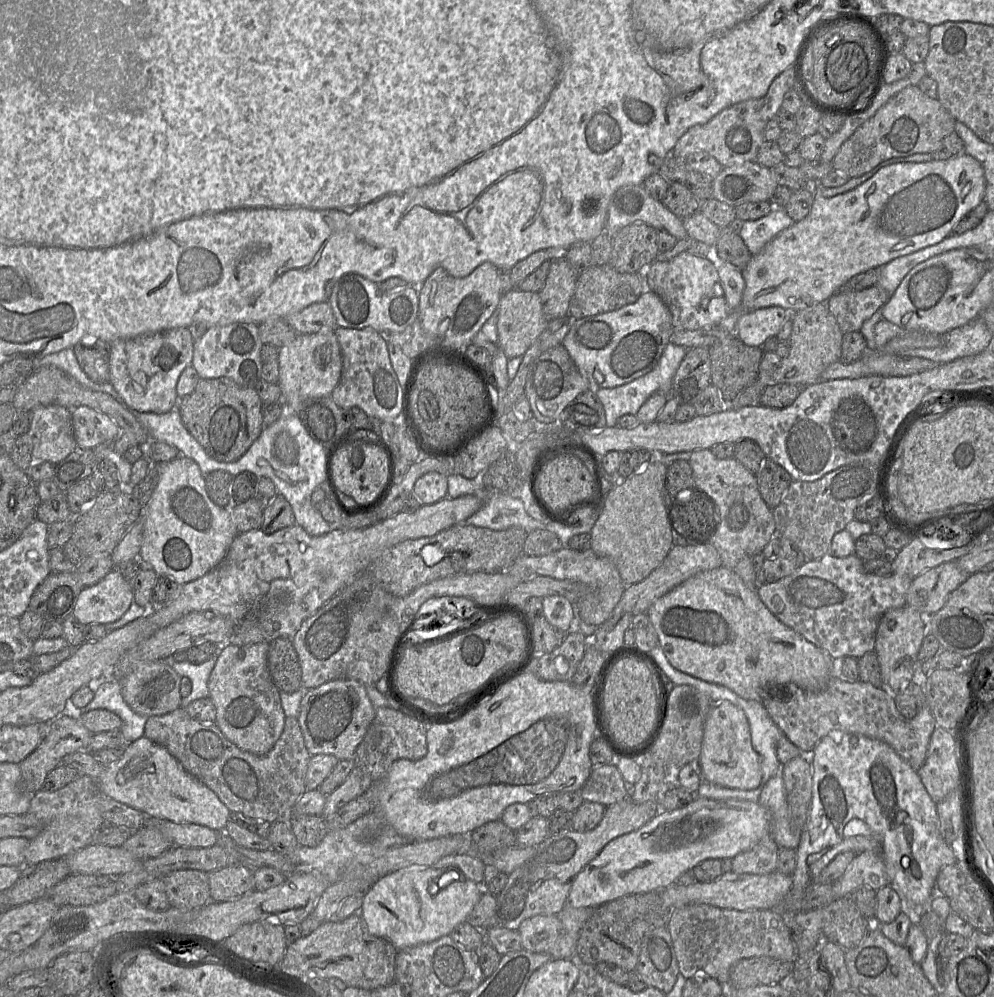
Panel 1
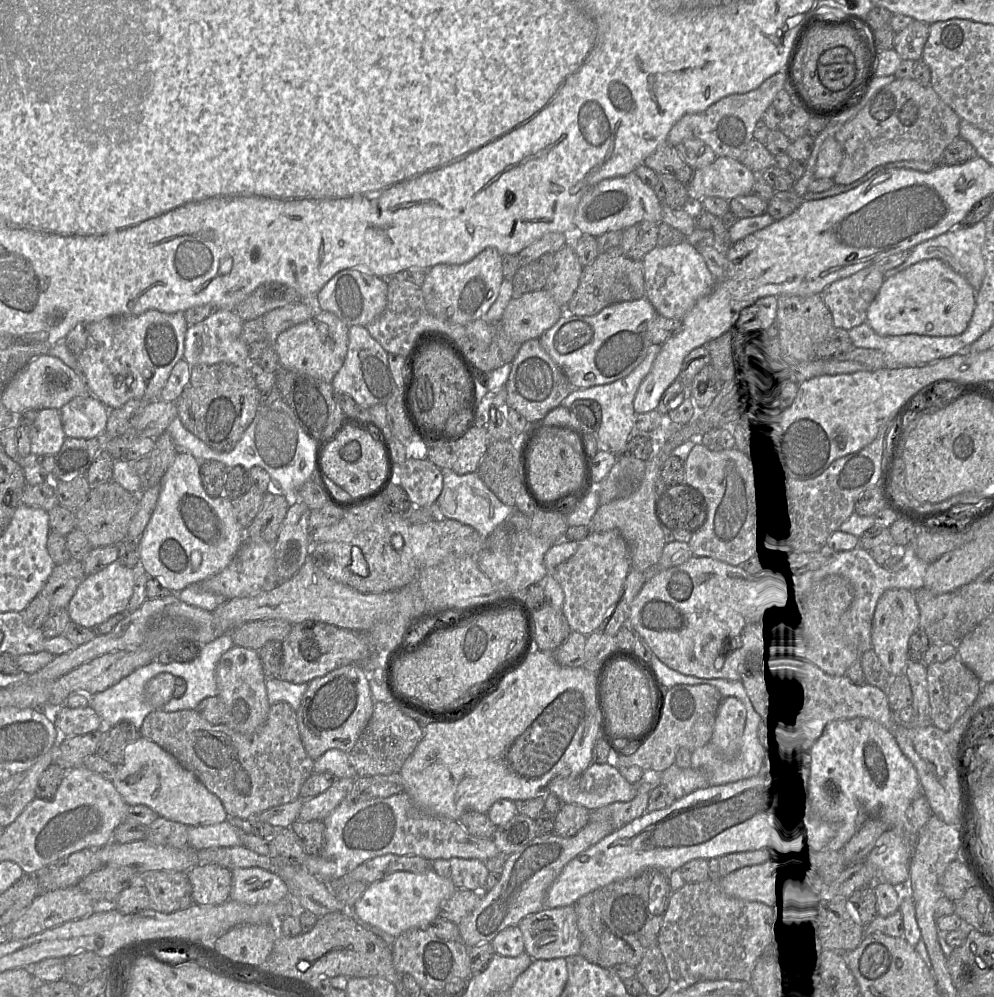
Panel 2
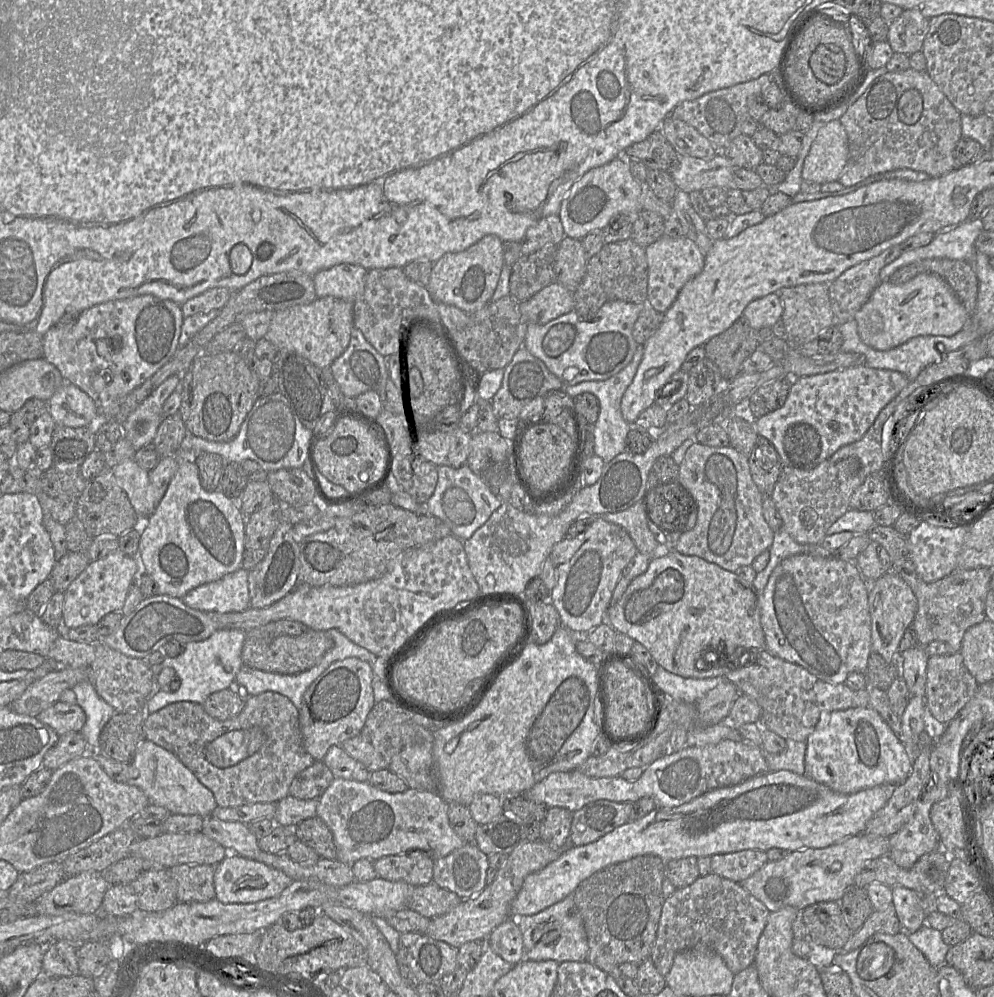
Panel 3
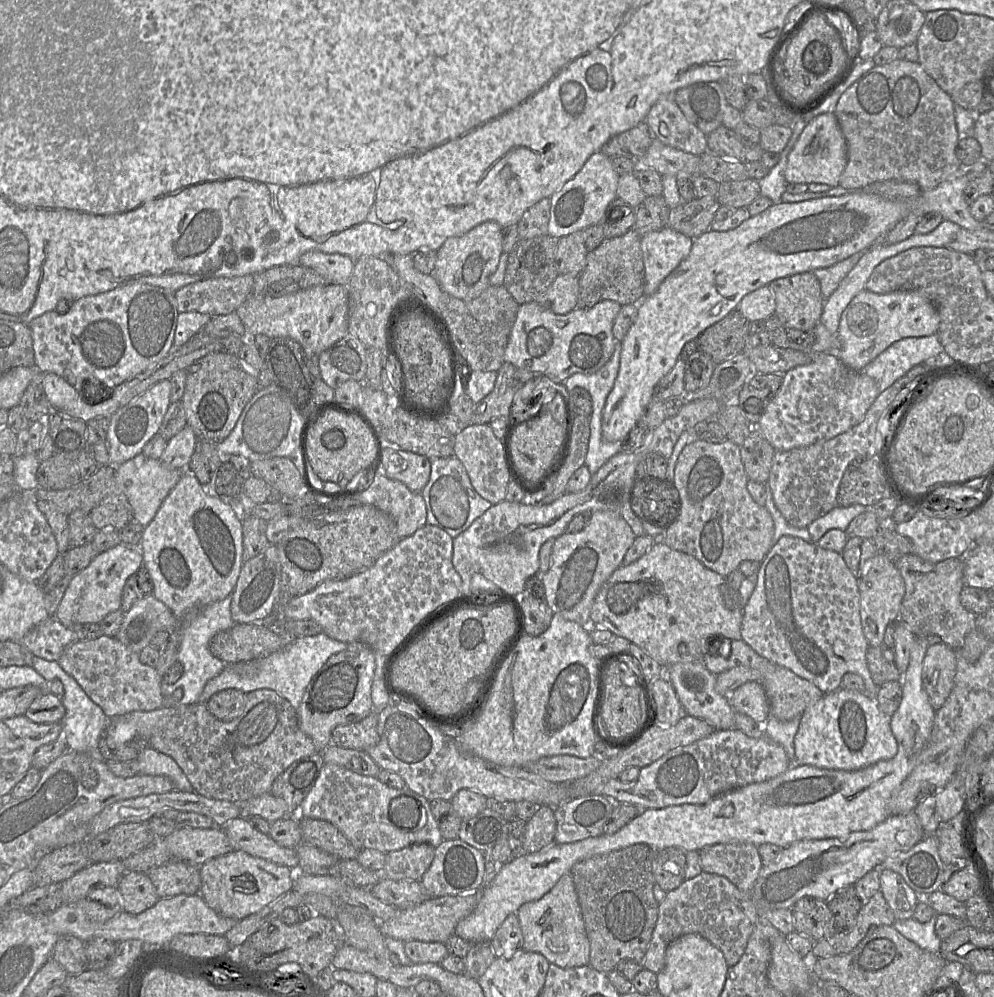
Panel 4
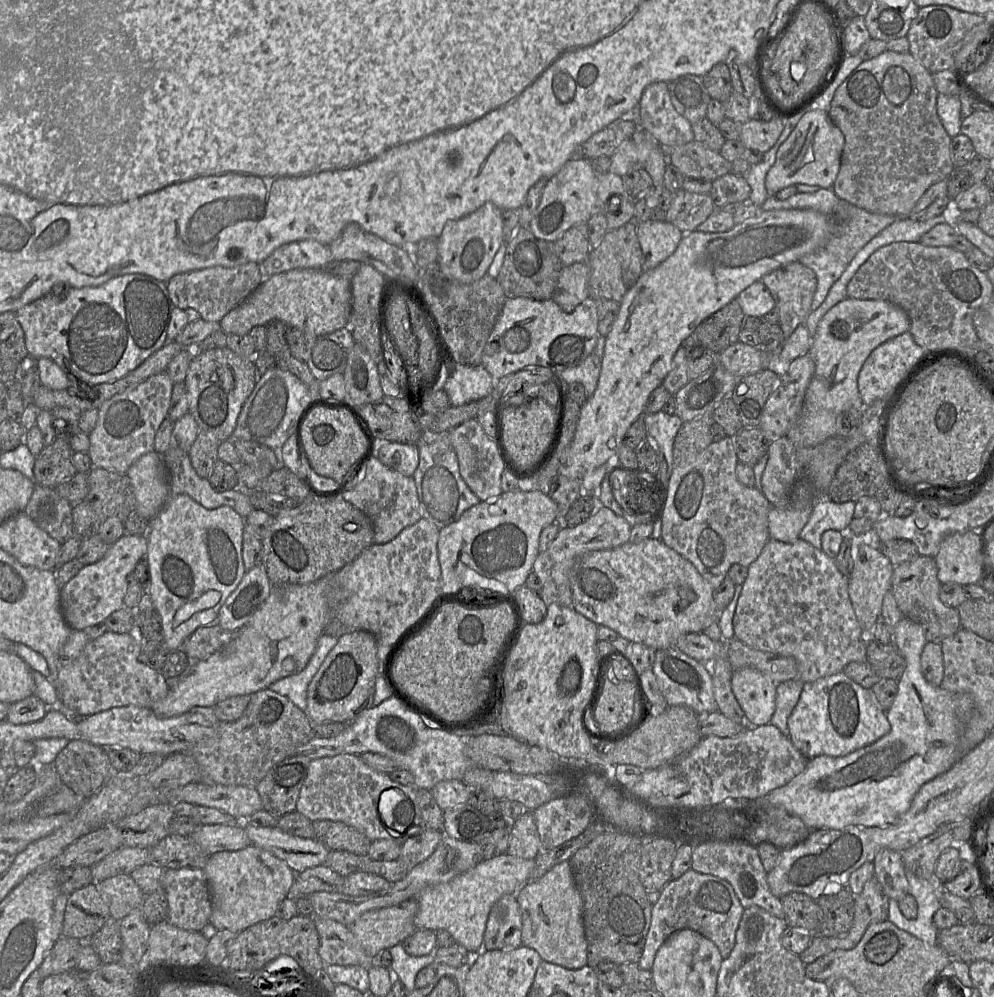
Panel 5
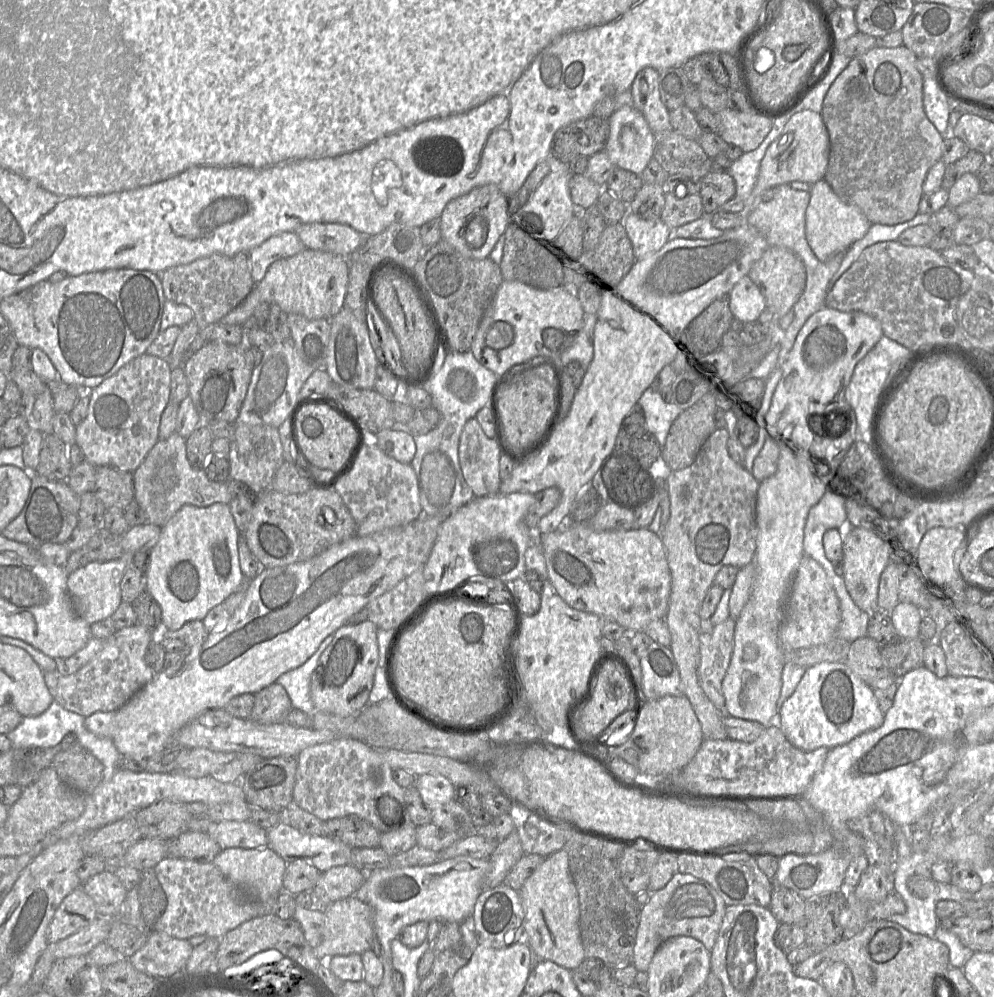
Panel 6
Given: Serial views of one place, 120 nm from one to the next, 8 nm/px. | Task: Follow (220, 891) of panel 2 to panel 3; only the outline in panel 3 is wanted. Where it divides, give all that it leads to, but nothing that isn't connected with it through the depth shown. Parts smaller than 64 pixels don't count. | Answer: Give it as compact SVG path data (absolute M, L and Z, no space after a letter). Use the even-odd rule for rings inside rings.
M182 864L168 870L177 884L178 902L207 902L215 899L215 866Z

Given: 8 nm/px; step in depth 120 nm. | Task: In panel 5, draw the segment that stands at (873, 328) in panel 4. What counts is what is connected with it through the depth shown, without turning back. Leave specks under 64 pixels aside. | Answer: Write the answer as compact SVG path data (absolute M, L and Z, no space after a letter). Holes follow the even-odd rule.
M846 298L832 307L819 322L813 338L808 354L815 363L815 372L805 393L802 415L787 437L798 447L814 447L830 437L846 436L850 425L858 426L864 412L864 404L858 391L857 378L865 360L878 346L908 330L907 314L885 300Z

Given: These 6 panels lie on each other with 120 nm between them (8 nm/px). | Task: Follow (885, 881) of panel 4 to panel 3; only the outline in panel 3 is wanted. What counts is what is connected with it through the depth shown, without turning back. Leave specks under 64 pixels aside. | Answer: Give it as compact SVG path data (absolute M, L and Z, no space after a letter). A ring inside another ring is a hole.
M894 886L892 898L902 934L909 936L926 923L921 896L917 892L904 886Z

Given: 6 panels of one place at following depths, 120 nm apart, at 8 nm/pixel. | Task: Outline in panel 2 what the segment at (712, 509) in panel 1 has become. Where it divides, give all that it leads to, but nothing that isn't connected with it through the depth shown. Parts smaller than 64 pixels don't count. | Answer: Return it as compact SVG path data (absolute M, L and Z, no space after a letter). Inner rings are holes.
M686 484L667 487L656 502L661 524L673 530L697 531L704 524L707 509L704 497Z

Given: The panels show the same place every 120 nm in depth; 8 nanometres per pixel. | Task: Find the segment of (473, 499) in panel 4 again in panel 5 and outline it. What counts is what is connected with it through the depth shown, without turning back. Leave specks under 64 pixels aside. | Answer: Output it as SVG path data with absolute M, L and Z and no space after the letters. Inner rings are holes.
M423 431L421 440L416 444L419 450L419 464L413 474L421 515L442 529L459 520L469 508L481 500L475 495L460 475L456 452L449 440L449 433Z

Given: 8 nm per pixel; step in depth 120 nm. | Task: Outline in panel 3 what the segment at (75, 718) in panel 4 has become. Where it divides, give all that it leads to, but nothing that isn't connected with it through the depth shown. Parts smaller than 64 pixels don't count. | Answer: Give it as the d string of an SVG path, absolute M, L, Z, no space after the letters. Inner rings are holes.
M89 681L76 684L72 691L76 695L76 704L86 715L80 733L87 741L88 753L94 755L97 753L100 734L116 711L97 694Z

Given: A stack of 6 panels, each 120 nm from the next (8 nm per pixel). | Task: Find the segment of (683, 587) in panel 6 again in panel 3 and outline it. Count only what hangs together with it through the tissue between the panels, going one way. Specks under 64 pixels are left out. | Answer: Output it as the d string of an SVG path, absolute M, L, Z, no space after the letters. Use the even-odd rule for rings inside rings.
M698 442L693 443L679 466L677 482L695 500L697 518L694 527L683 532L670 548L683 555L698 556L733 573L740 567L750 566L758 555L769 550L773 543L774 531L763 516L762 503L765 496L751 477L747 456L732 446L715 448Z

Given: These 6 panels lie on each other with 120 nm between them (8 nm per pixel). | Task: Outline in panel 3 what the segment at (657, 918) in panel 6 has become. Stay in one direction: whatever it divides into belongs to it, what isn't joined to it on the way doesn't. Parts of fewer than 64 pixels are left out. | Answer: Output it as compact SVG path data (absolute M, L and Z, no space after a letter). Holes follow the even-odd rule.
M715 873L697 878L691 885L677 889L663 904L650 959L666 976L674 957L695 948L710 948L724 960L735 975L754 963L759 938L770 911L742 885Z

